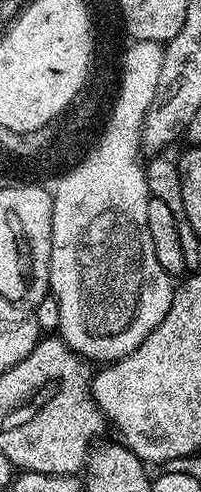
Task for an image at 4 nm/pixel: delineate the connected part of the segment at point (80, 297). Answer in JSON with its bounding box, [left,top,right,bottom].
[48,42,174,364]

